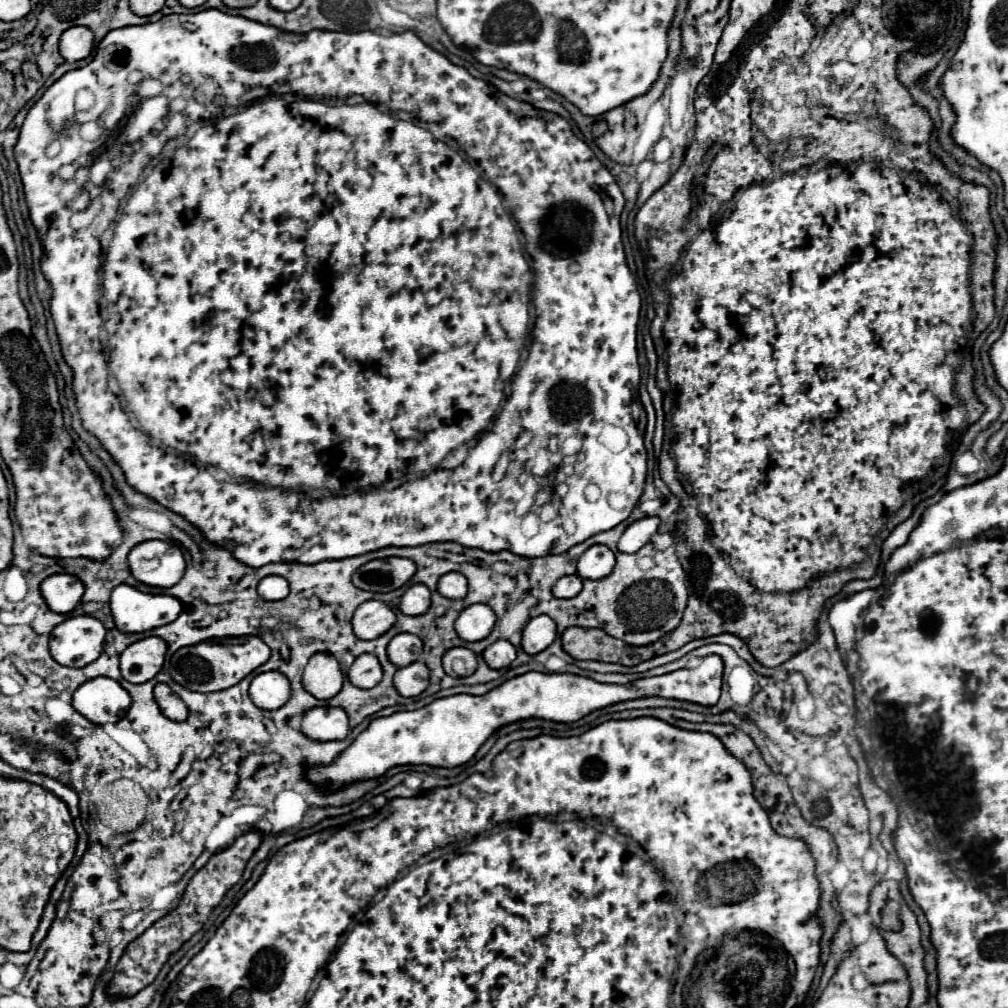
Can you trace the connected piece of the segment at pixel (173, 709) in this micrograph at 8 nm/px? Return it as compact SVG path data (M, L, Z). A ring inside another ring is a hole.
M157 683L157 685L155 685L153 697L155 697L155 701L157 701L157 705L159 705L159 709L161 709L161 713L163 713L165 717L171 717L171 719L175 719L175 717L177 717L177 719L187 717L185 705L181 703L181 699L179 699L171 689L167 689L165 683Z

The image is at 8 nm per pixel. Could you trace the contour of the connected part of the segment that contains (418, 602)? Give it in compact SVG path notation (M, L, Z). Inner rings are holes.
M411 585L401 601L399 601L399 609L405 615L423 615L431 605L431 591L425 585Z

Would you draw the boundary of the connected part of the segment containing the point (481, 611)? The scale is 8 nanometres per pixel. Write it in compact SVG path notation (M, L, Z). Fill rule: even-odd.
M477 603L477 605L465 607L459 613L459 617L455 621L455 631L465 641L481 641L491 633L495 621L497 621L495 611L489 605Z

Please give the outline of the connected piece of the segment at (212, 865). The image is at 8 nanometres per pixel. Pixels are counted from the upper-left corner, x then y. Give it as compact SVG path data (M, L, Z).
M259 831L243 833L229 849L213 855L209 859L209 863L201 871L197 871L193 875L193 879L189 881L189 885L187 885L187 889L185 889L185 893L181 897L179 907L173 909L171 913L167 913L157 923L153 923L139 939L135 939L127 947L127 951L123 953L123 957L117 963L117 971L115 971L111 987L109 987L111 995L115 995L115 997L131 997L131 995L135 995L137 991L141 991L143 987L147 987L149 983L155 981L157 973L161 971L161 967L165 965L169 955L179 951L181 945L187 943L205 925L205 921L209 919L211 911L223 901L223 897L229 891L229 887L233 887L241 879L243 869L245 869L249 857L253 855L253 851L259 847L259 843L261 843L261 833Z

